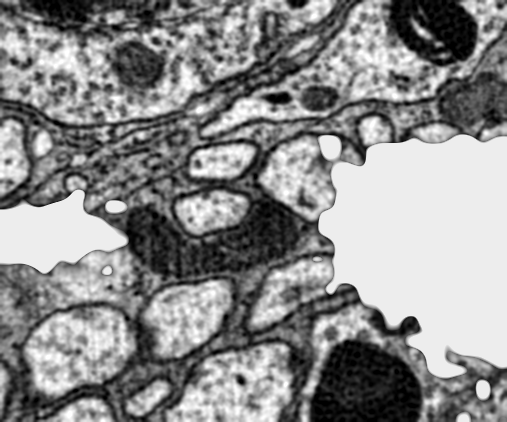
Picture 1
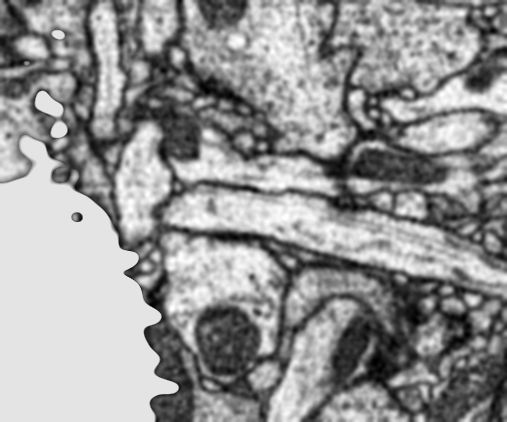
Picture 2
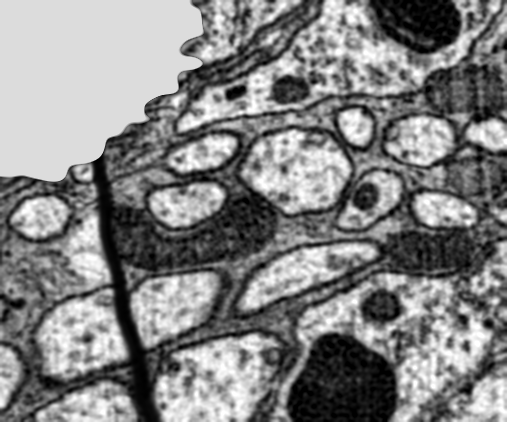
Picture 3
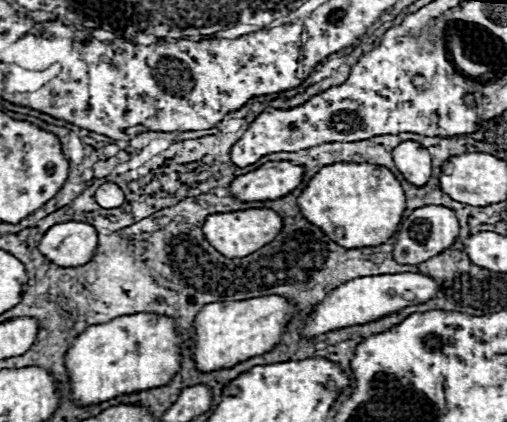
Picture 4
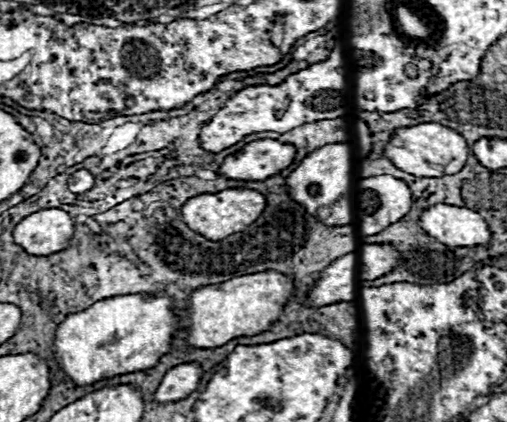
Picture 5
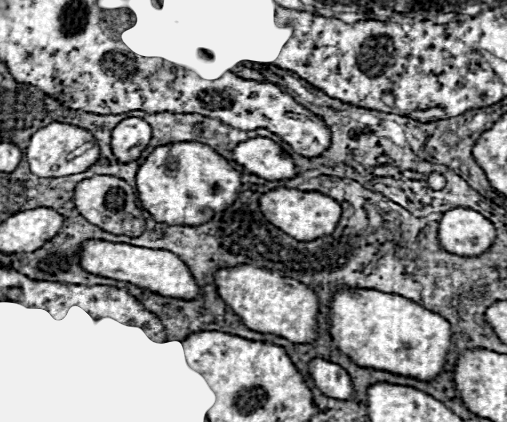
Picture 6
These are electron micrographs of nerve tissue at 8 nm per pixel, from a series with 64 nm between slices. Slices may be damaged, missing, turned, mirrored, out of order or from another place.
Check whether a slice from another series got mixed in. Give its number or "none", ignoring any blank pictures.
2

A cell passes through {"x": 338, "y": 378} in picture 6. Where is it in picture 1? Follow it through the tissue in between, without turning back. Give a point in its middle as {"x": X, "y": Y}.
{"x": 145, "y": 401}

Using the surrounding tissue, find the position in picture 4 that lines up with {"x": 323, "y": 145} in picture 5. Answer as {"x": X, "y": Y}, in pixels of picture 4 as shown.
{"x": 333, "y": 167}

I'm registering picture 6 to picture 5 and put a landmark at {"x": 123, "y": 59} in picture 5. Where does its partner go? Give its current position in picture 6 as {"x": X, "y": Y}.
{"x": 392, "y": 59}

